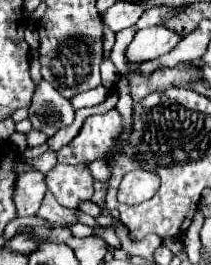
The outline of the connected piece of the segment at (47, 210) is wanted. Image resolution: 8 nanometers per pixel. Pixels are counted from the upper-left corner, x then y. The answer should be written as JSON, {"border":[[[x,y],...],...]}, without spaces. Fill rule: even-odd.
{"border":[[[46,191],[44,201],[42,201],[42,207],[36,211],[36,217],[44,219],[50,229],[56,229],[56,227],[70,227],[70,225],[78,223],[76,211],[58,205],[58,201],[54,199],[54,195],[52,195],[50,191]]]}

